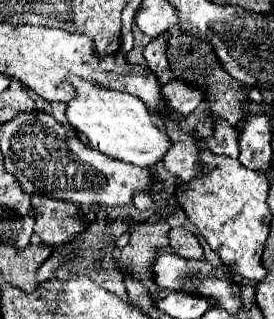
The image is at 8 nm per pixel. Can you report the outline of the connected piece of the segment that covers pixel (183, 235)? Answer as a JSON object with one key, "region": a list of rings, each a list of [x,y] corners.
{"region":[[[171,228],[169,244],[173,246],[175,254],[179,254],[185,260],[203,260],[203,248],[199,244],[199,238],[187,228]]]}

